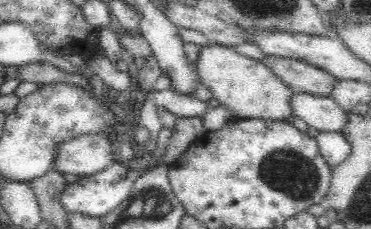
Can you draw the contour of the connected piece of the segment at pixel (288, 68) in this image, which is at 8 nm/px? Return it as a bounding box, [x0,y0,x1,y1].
[262,56,338,96]

